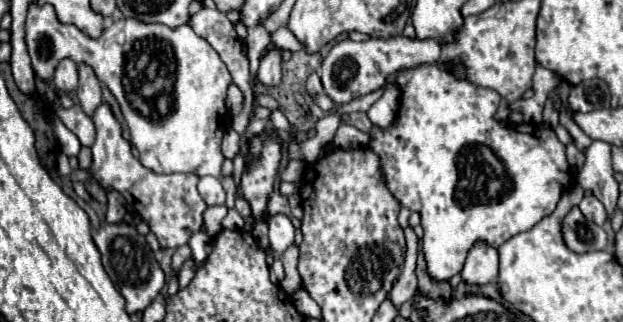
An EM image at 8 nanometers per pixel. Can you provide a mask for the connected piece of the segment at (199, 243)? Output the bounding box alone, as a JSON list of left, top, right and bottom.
[188,232,210,268]

